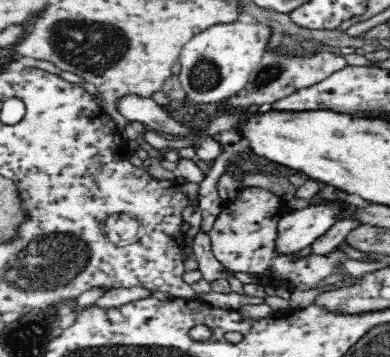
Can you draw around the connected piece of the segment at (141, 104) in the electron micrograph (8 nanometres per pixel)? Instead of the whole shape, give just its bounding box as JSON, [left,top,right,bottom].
[115,95,201,138]

